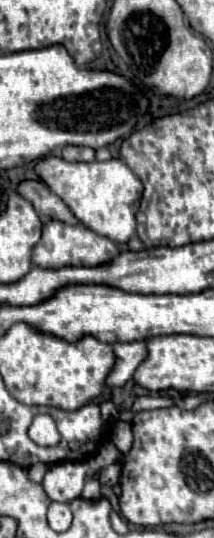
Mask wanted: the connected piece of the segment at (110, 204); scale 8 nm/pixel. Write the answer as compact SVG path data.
M46 157L36 165L36 173L50 187L50 191L70 207L74 217L94 233L104 235L114 243L128 243L136 233L136 213L142 199L142 181L128 169L122 159L70 163L62 157Z

